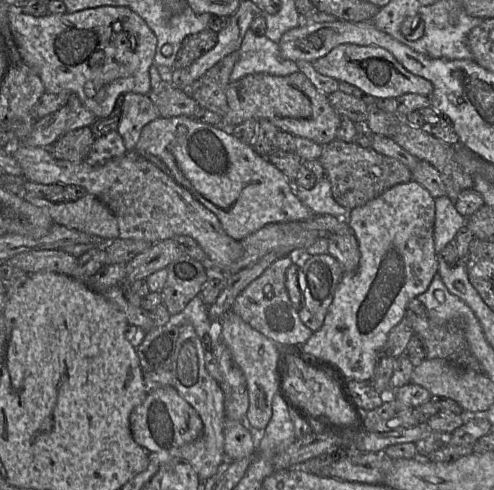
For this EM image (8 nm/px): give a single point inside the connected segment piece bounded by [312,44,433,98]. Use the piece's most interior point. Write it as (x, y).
(374, 70)

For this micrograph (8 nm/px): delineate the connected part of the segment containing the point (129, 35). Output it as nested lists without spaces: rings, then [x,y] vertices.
[[[9,5],[8,6],[8,20],[14,32],[14,40],[18,51],[21,55],[22,61],[28,65],[40,77],[46,92],[60,93],[69,92],[74,93],[79,98],[80,102],[88,110],[90,110],[97,118],[104,118],[111,114],[114,109],[117,98],[128,92],[148,95],[151,91],[150,83],[150,66],[154,62],[156,52],[157,38],[153,31],[149,28],[147,23],[136,12],[127,6],[99,6],[95,8],[87,8],[76,12],[65,13],[50,13],[44,16],[32,16],[22,12],[22,7]]]

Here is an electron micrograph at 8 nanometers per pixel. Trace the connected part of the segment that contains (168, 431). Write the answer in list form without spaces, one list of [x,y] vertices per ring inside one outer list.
[[[174,386],[149,392],[130,417],[130,430],[135,442],[148,452],[177,448],[197,440],[203,432],[203,422],[197,411],[183,399]]]

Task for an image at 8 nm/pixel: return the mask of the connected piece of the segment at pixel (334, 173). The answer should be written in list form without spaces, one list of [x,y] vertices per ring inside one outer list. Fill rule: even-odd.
[[[335,139],[323,145],[318,161],[331,183],[334,200],[348,211],[368,203],[397,184],[413,179],[412,172],[399,160],[380,154],[372,147],[364,148],[355,142],[347,143]]]

